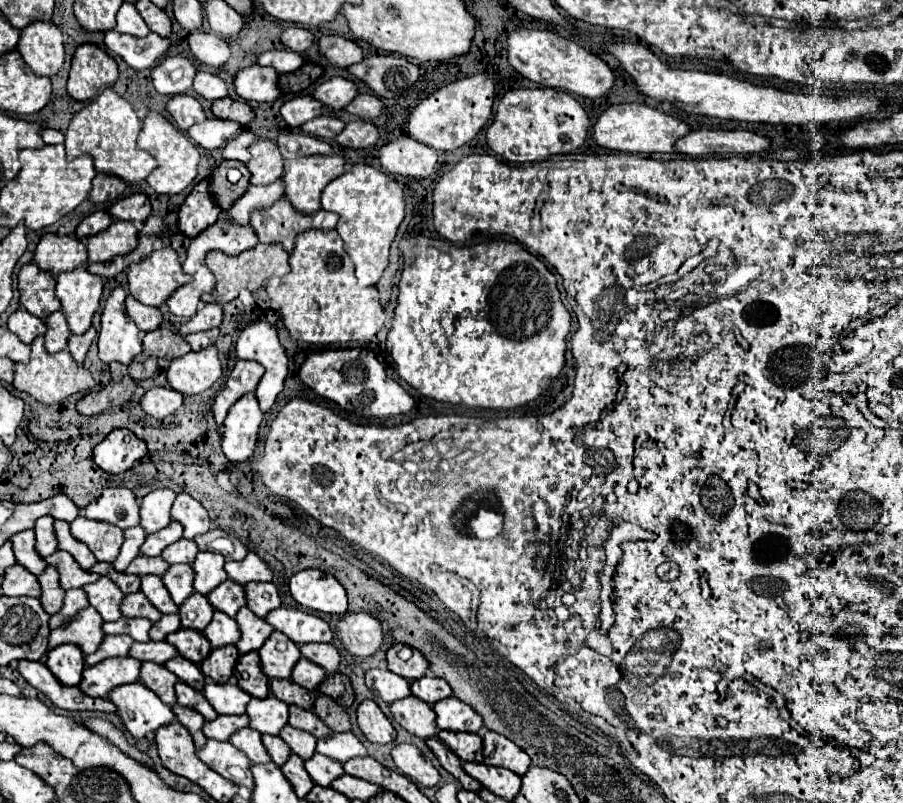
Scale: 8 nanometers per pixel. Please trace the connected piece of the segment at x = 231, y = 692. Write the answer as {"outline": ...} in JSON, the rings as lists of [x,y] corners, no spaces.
{"outline":[[[207,682],[203,688],[203,696],[219,714],[243,714],[251,696],[243,692],[237,684],[213,684]]]}

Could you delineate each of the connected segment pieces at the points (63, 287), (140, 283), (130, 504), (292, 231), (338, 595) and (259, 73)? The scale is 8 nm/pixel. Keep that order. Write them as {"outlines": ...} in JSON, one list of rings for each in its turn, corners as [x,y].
{"outlines":[[[[85,266],[75,268],[71,272],[63,272],[57,276],[57,298],[61,300],[61,310],[67,318],[67,324],[73,334],[83,334],[93,320],[93,314],[99,308],[101,296],[103,296],[103,278],[97,274],[91,274]]],[[[173,248],[155,250],[141,262],[127,268],[129,294],[147,306],[161,306],[191,276],[183,274],[179,256]]],[[[107,488],[99,500],[93,500],[81,510],[85,518],[111,522],[123,530],[139,524],[139,502],[129,488]]],[[[281,198],[271,208],[253,216],[253,230],[257,232],[259,242],[281,242],[291,254],[295,248],[295,238],[301,232],[299,218],[301,214],[291,206],[291,202],[287,198]]],[[[301,570],[289,580],[291,596],[295,602],[309,610],[325,614],[347,612],[347,592],[339,580],[321,570]]],[[[259,64],[243,68],[235,76],[235,90],[243,100],[255,102],[275,102],[281,98],[281,88],[277,86],[279,72],[273,68],[263,68]]]]}

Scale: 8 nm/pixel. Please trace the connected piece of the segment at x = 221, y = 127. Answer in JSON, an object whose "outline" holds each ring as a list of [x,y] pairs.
{"outline":[[[207,118],[205,122],[191,126],[189,136],[195,144],[203,146],[205,150],[217,150],[217,148],[223,148],[233,136],[237,136],[239,130],[241,130],[241,124],[233,120]]]}

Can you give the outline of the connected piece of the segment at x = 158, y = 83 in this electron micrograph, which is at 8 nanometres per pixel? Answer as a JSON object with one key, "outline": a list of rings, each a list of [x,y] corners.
{"outline":[[[167,56],[151,70],[153,86],[159,94],[175,96],[191,88],[195,78],[195,66],[183,56]]]}

